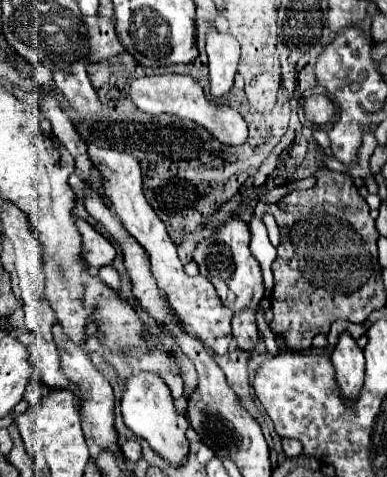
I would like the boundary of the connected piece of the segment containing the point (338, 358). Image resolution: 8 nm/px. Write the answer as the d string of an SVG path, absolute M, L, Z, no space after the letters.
M349 333L339 337L339 343L331 355L331 363L335 367L335 381L341 397L357 401L365 379L365 357Z

